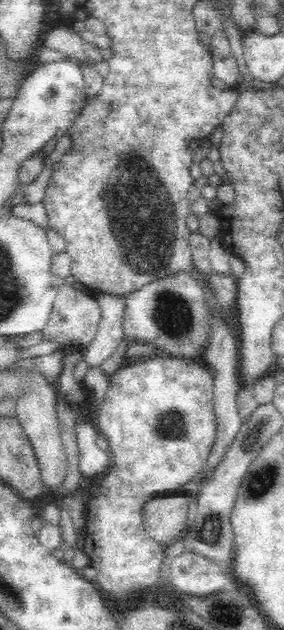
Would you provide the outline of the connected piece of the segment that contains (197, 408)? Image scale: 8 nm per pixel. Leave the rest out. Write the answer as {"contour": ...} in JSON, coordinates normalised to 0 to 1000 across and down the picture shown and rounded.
{"contour":[[[602,565],[592,567],[532,567],[532,570],[496,568],[496,573],[437,573],[430,579],[401,590],[394,602],[380,605],[380,613],[370,616],[366,625],[345,640],[345,646],[324,651],[331,659],[327,671],[338,678],[338,684],[377,697],[384,703],[380,716],[380,737],[373,743],[349,752],[342,752],[324,762],[313,763],[310,771],[310,790],[289,806],[296,837],[285,840],[282,859],[292,865],[285,873],[310,884],[313,897],[342,906],[342,916],[335,921],[363,932],[363,938],[401,941],[426,951],[454,951],[482,941],[504,938],[521,930],[546,929],[567,916],[567,900],[574,900],[574,890],[581,890],[581,870],[539,859],[521,846],[511,843],[504,833],[504,808],[518,798],[539,795],[539,792],[560,792],[567,789],[595,789],[641,783],[644,773],[655,773],[665,767],[687,760],[687,756],[715,744],[715,740],[729,735],[743,713],[757,706],[757,697],[764,694],[764,662],[757,656],[757,597],[750,590],[711,578],[711,573],[694,568],[673,568],[665,565]]]}

